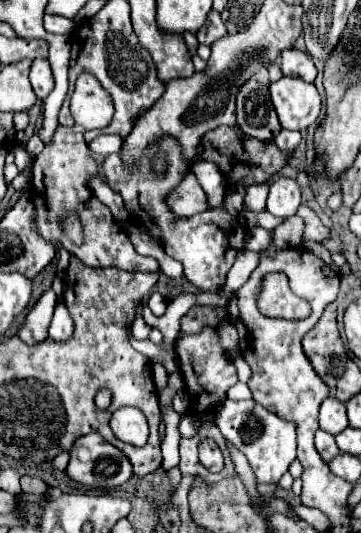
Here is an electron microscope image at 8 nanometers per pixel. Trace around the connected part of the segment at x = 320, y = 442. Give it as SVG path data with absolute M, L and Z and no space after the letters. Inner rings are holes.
M322 429L316 431L316 449L318 449L318 453L320 453L320 457L324 461L330 461L340 453L340 449L338 449L338 445L334 441L334 435L330 435L330 433L322 431Z

